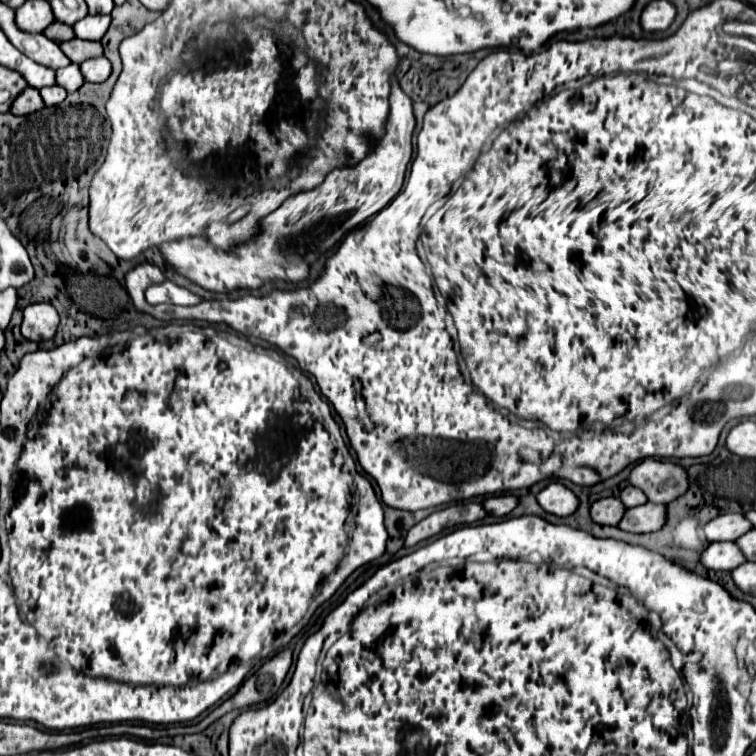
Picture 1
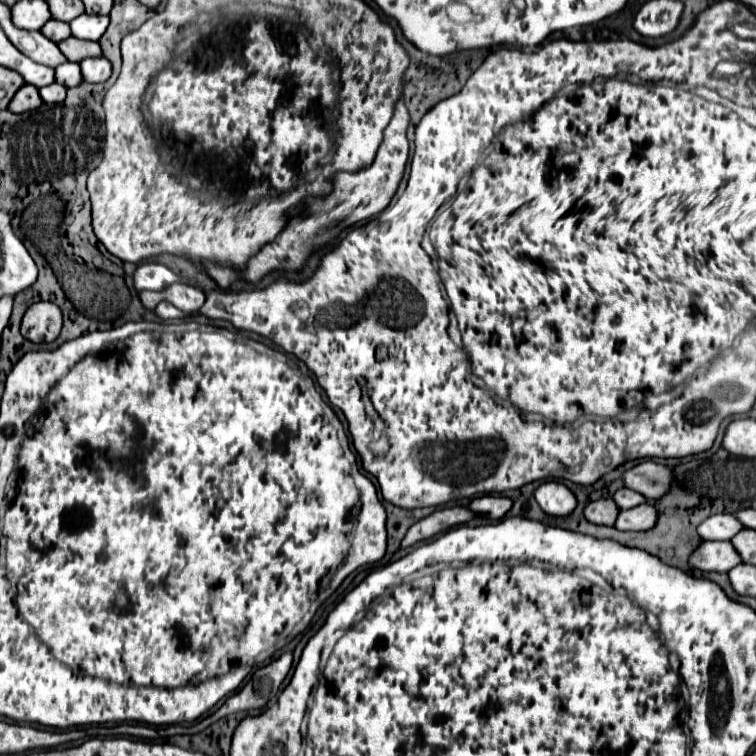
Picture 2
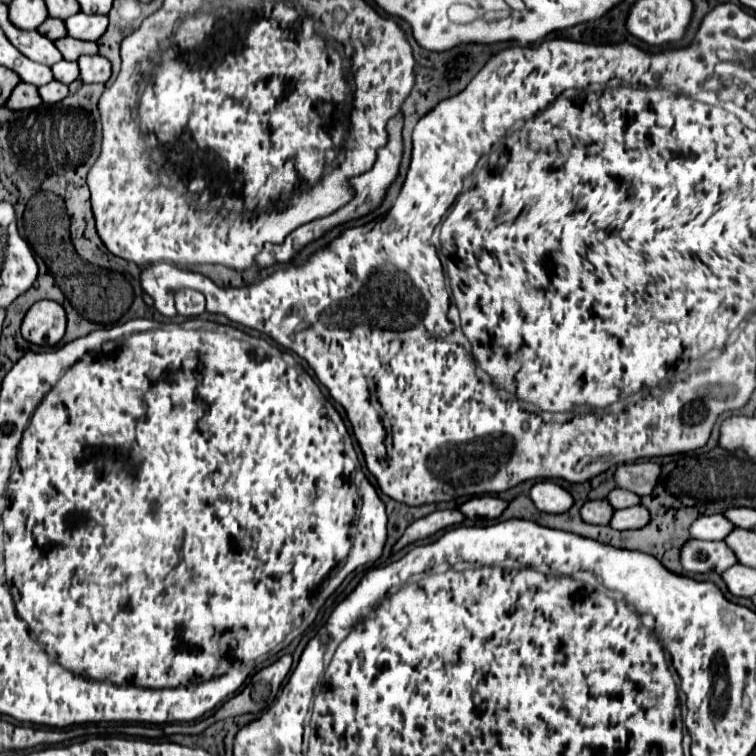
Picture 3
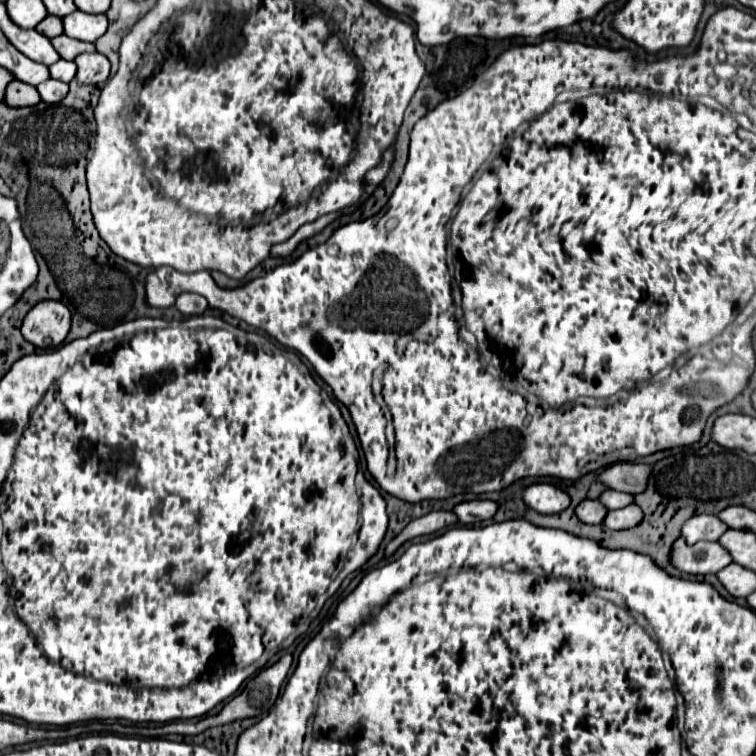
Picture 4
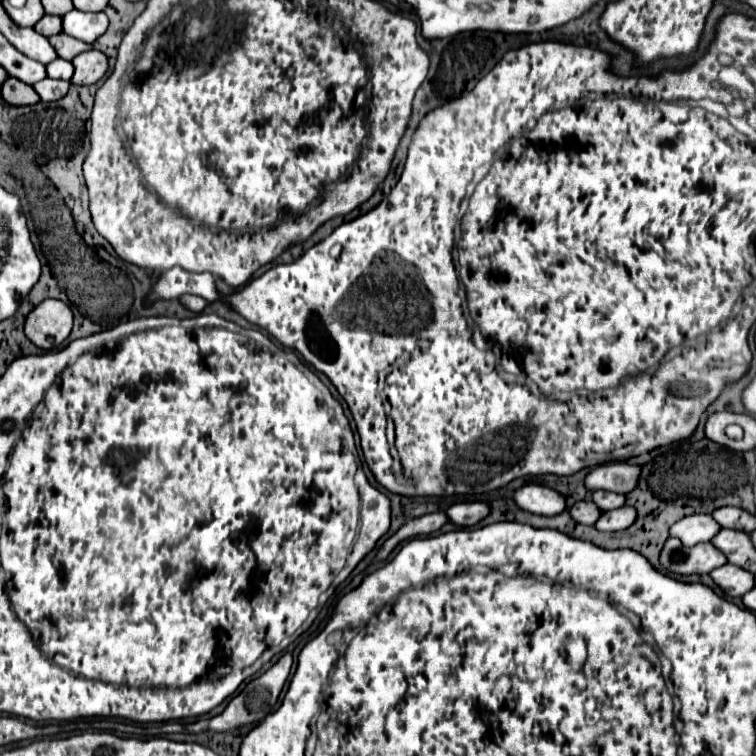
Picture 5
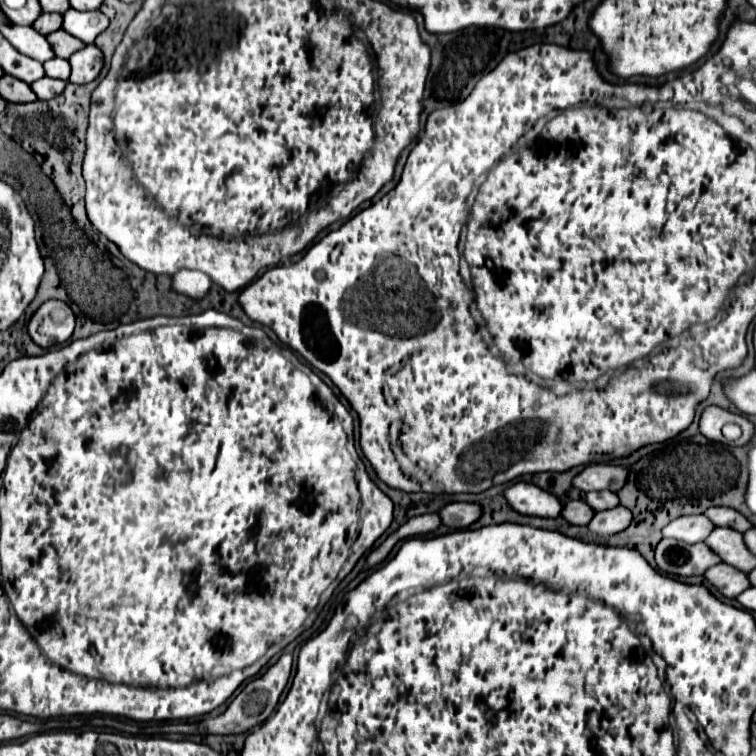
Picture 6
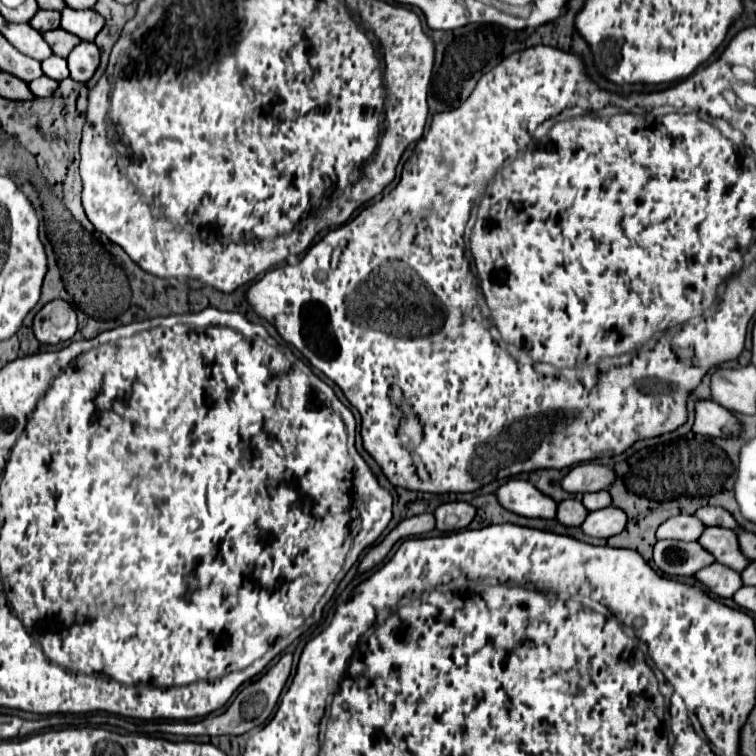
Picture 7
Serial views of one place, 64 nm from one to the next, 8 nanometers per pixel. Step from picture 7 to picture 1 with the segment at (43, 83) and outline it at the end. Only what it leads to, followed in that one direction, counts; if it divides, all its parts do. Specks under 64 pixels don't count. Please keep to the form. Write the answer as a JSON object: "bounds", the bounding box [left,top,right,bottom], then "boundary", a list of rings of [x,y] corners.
{"bounds":[40,84,66,106],"boundary":[[[54,84],[54,86],[40,88],[40,96],[42,96],[42,100],[44,100],[46,106],[56,106],[56,104],[64,102],[64,98],[66,98],[66,90],[64,90],[62,86]]]}

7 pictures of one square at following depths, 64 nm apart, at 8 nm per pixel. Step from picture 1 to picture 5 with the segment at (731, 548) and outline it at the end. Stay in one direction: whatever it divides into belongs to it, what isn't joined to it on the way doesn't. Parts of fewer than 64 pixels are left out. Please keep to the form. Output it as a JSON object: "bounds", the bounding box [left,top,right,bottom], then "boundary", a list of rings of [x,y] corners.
{"bounds":[660,538,726,574],"boundary":[[[668,538],[660,550],[660,564],[674,574],[708,574],[726,562],[726,556],[710,542],[688,548],[678,538]]]}

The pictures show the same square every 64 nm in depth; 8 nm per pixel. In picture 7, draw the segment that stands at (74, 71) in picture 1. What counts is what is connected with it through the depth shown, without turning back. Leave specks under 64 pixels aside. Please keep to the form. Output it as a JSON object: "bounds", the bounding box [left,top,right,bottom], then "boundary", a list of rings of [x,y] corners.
{"bounds":[42,56,70,82],"boundary":[[[50,56],[50,58],[46,58],[46,60],[42,62],[42,70],[44,70],[44,74],[46,74],[48,78],[54,78],[54,80],[58,80],[58,82],[70,76],[70,74],[68,74],[68,64],[66,64],[66,60],[60,58],[60,56]]]}

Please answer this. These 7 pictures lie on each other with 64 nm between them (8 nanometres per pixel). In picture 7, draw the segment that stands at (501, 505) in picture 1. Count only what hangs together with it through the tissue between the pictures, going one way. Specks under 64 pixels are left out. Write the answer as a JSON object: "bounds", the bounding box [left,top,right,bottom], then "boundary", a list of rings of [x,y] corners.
{"bounds":[434,502,476,532],"boundary":[[[448,502],[448,504],[442,504],[442,506],[438,506],[434,510],[436,528],[440,532],[464,530],[472,522],[474,514],[476,514],[476,510],[468,502]]]}

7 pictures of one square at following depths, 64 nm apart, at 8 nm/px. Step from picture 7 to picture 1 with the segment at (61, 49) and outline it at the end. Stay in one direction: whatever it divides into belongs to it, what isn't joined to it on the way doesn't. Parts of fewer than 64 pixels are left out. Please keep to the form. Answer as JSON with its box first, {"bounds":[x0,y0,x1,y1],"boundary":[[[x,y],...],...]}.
{"bounds":[60,38,102,64],"boundary":[[[72,38],[68,42],[62,42],[60,48],[76,64],[82,64],[88,58],[102,56],[102,44],[100,42],[90,42],[90,40],[80,40],[80,38]]]}

